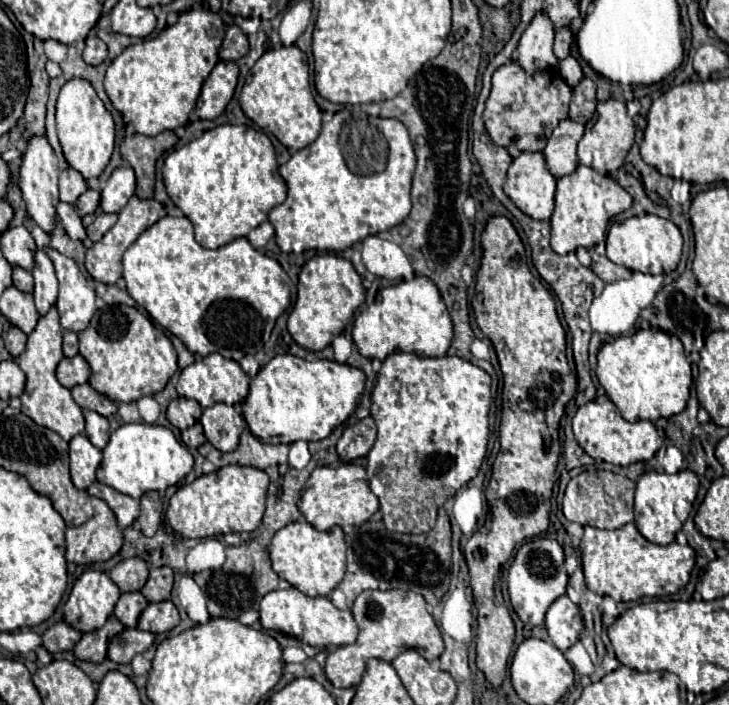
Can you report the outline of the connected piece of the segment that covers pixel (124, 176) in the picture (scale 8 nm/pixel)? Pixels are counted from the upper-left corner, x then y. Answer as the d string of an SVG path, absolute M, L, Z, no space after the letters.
M131 166L117 168L101 190L101 210L119 212L135 194L135 172Z

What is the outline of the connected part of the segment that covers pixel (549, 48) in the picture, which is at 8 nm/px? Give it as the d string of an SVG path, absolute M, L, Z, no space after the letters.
M545 12L535 14L535 18L525 28L517 46L517 52L519 52L517 60L525 68L525 72L533 74L537 70L557 66L559 60L553 54L553 34L555 34L555 28L551 20L547 20L547 14Z

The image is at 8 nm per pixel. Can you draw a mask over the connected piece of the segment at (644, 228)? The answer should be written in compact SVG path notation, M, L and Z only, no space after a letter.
M645 214L633 216L623 222L615 222L607 232L607 258L629 270L639 270L645 274L669 274L677 268L681 258L683 238L679 228L661 216Z

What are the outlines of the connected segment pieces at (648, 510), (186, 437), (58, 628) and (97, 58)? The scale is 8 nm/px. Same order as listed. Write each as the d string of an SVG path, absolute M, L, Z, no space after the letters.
M651 470L641 474L641 478L637 480L637 490L635 490L635 524L639 528L639 522L641 522L639 532L649 542L655 542L661 546L671 544L693 508L697 490L699 490L699 478L691 470L679 470L677 474Z
M195 424L193 428L187 428L181 432L181 440L187 444L187 446L199 446L205 442L205 436L203 436L203 428L199 424Z
M57 622L43 634L43 646L53 654L53 652L63 652L63 650L73 650L73 646L79 642L81 632L71 628L67 622Z
M91 32L87 36L87 46L83 50L83 60L87 64L91 64L91 66L99 66L101 62L105 62L105 58L107 58L107 46L105 46L105 42L101 38L97 38L95 32Z

